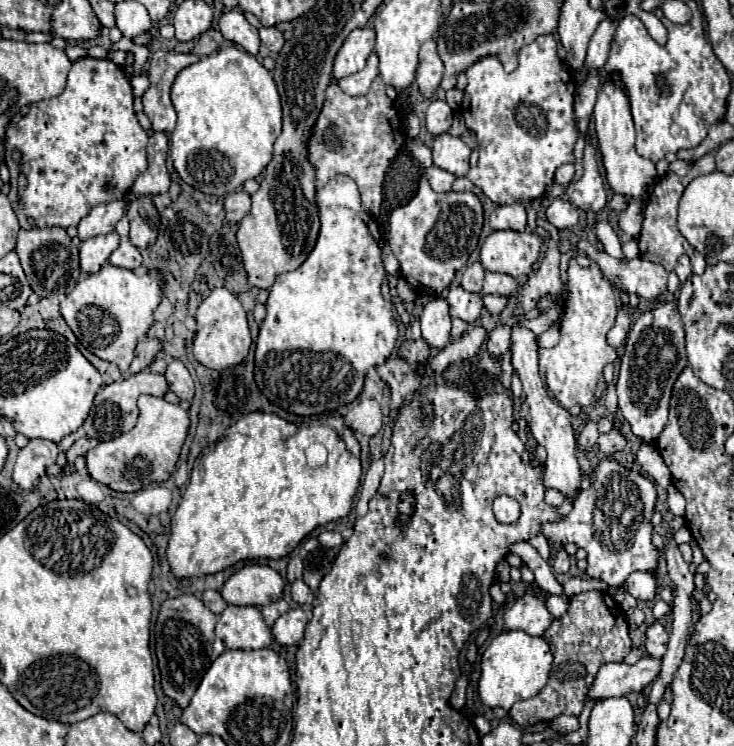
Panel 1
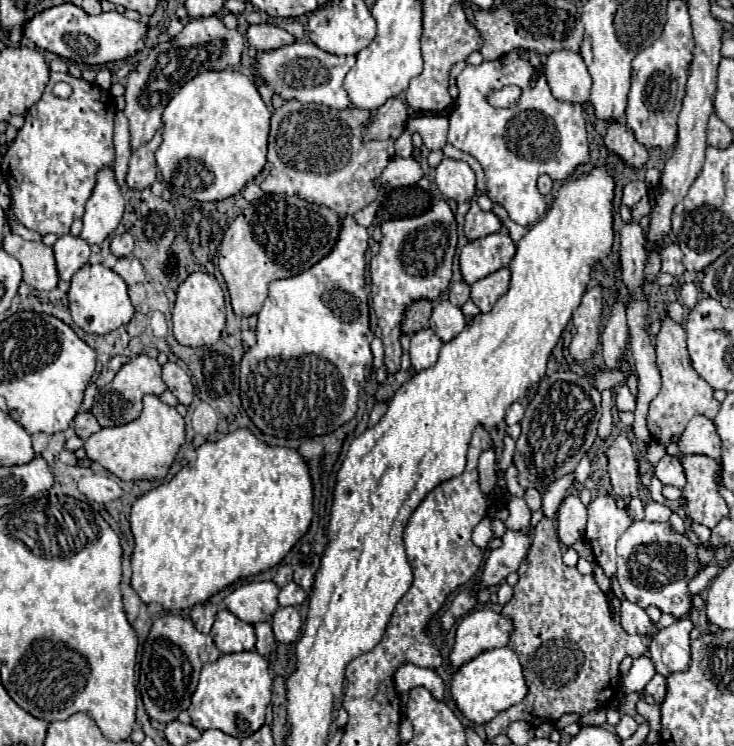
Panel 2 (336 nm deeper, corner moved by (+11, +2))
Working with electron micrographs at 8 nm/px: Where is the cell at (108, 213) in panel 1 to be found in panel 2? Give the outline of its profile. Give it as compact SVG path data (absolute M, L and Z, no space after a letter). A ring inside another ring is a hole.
M64 234L64 236L60 236L56 240L54 254L56 254L56 266L58 266L60 280L70 282L72 274L76 270L80 270L88 262L88 258L90 258L90 246L80 236Z

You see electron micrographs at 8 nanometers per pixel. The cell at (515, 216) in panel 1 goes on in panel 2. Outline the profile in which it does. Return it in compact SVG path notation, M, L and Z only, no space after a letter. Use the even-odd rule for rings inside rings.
M472 202L472 208L466 214L466 224L464 224L464 234L468 240L476 240L494 232L500 232L502 222L494 212L482 212L476 202Z

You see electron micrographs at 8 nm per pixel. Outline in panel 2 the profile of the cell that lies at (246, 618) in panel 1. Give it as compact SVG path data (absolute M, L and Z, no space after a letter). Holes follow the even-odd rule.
M222 610L216 614L216 622L214 622L210 634L222 654L252 650L256 644L254 626L242 622L228 610Z

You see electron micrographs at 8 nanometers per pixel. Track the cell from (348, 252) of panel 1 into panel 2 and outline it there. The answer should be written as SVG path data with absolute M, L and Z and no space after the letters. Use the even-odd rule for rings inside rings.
M350 214L342 216L340 218L340 236L336 240L336 248L332 248L332 252L328 256L324 256L320 262L316 262L308 272L302 272L298 276L292 276L292 278L284 278L284 280L274 280L270 284L268 298L266 298L262 310L258 312L256 344L246 350L246 354L242 358L242 364L240 364L240 398L242 398L242 406L248 412L248 416L252 418L252 422L264 434L272 434L276 438L286 438L286 440L322 436L322 434L328 434L328 432L340 428L342 424L352 420L352 416L356 414L356 410L358 410L358 392L374 372L374 368L372 368L372 358L374 356L372 356L372 350L370 350L370 342L374 340L374 334L370 332L370 326L368 326L368 292L366 292L366 258L364 258L366 250L368 250L368 240L370 240L370 234L368 234L368 230L364 226L358 226L356 220Z

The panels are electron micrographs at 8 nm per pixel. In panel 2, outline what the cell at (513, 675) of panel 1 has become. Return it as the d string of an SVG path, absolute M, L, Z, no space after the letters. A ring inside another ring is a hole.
M494 648L494 650L486 650L486 652L478 654L468 664L462 664L456 670L456 674L452 678L450 694L452 694L452 700L456 702L456 706L460 708L460 712L468 720L472 720L476 724L486 724L498 712L508 710L510 706L522 702L524 696L528 694L528 686L526 686L518 656L510 648Z

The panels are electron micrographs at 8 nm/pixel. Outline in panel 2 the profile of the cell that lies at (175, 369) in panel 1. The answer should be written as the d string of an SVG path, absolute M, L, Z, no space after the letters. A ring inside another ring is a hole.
M168 362L162 366L162 380L168 386L168 390L178 398L180 404L188 406L192 402L194 396L194 388L192 382L188 378L188 374L174 362Z

